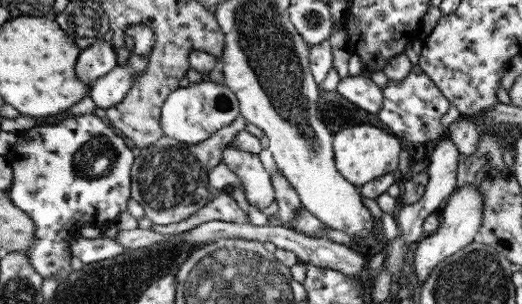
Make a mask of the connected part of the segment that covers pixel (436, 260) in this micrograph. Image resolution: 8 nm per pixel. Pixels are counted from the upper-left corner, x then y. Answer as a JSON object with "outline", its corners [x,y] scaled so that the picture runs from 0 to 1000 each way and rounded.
{"outline":[[[914,609],[885,612],[854,655],[843,688],[845,743],[803,796],[799,822],[793,826],[795,888],[791,901],[803,921],[805,941],[849,852],[874,836],[914,786],[914,770],[923,743],[925,688],[927,651]]]}

